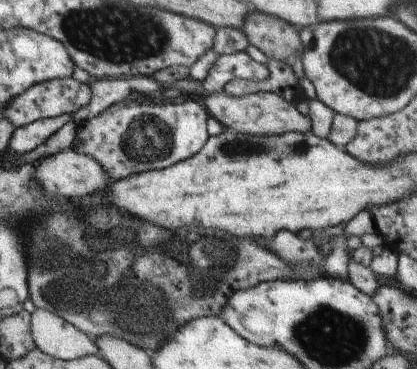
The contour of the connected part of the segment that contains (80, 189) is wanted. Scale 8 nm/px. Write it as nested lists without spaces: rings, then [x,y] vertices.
[[[73,149],[41,158],[38,167],[34,168],[33,180],[39,183],[42,191],[47,191],[57,197],[71,197],[71,199],[81,199],[85,195],[103,193],[109,187],[109,183],[112,183],[103,167],[95,159]]]

